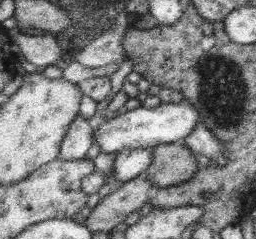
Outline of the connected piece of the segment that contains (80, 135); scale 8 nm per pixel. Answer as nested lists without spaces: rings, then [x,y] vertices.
[[[81,114],[73,119],[73,123],[69,125],[69,131],[65,135],[63,142],[60,143],[59,158],[73,161],[86,157],[87,151],[93,145],[94,129],[89,125],[88,121]]]

